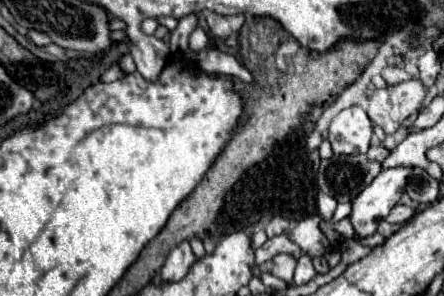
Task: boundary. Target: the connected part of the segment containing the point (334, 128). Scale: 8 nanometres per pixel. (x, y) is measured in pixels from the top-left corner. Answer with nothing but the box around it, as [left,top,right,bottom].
[328,105,372,155]

